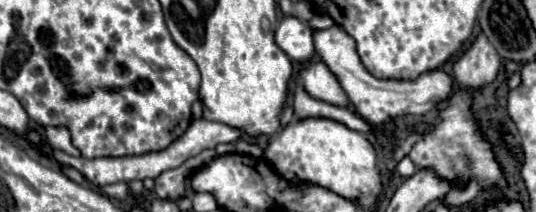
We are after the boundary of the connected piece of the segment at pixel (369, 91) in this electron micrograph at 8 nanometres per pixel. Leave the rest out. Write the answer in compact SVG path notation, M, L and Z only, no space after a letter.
M332 25L330 29L314 33L314 45L316 45L316 53L328 65L328 69L336 75L340 87L348 95L350 105L372 127L382 125L388 119L408 115L408 113L422 115L422 113L430 111L432 107L436 107L438 103L446 101L450 97L450 93L452 93L452 79L444 71L424 73L416 81L384 81L384 79L372 77L364 69L364 65L362 65L362 61L360 61L360 57L356 53L356 43L338 25Z

